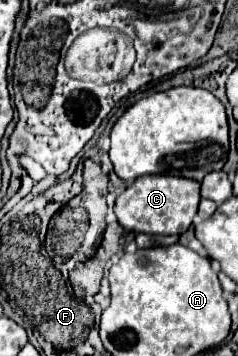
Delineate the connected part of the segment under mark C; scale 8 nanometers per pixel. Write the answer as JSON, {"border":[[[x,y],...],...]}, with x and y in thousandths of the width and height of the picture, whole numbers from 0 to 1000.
{"border":[[[592,494],[542,528],[525,528],[483,573],[475,596],[500,629],[550,652],[601,657],[769,657],[828,601],[836,579],[836,511],[744,494]]]}

